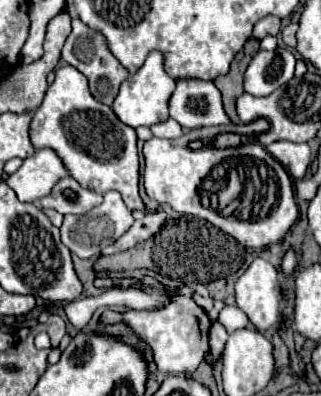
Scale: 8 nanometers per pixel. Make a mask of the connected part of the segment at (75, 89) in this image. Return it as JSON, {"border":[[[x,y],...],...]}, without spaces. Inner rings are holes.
{"border":[[[61,66],[55,72],[55,82],[47,88],[41,106],[33,112],[29,136],[35,150],[55,150],[69,176],[83,188],[97,194],[117,190],[129,210],[145,210],[139,196],[137,134],[131,126],[123,124],[109,106],[91,96],[87,78],[83,78],[83,74],[79,74],[73,66]]]}

